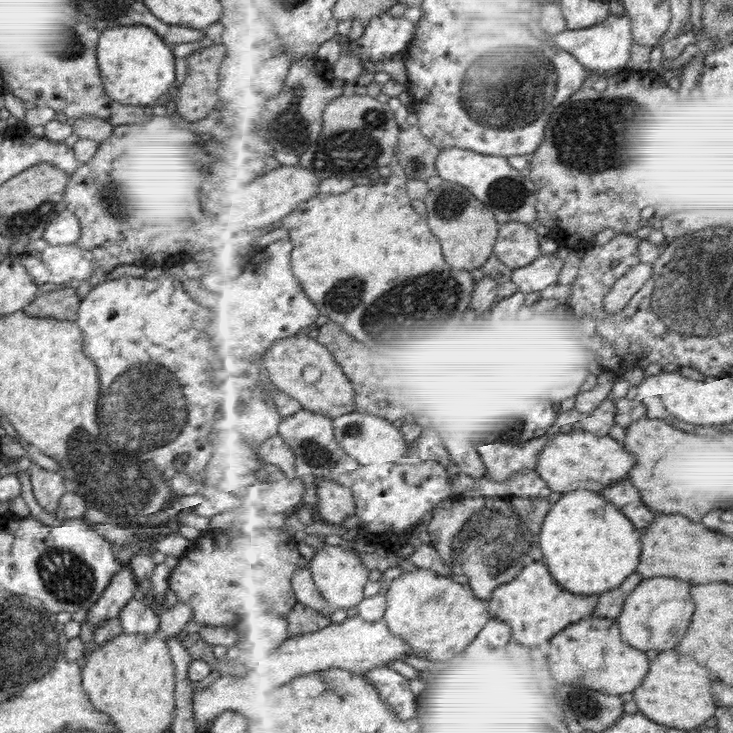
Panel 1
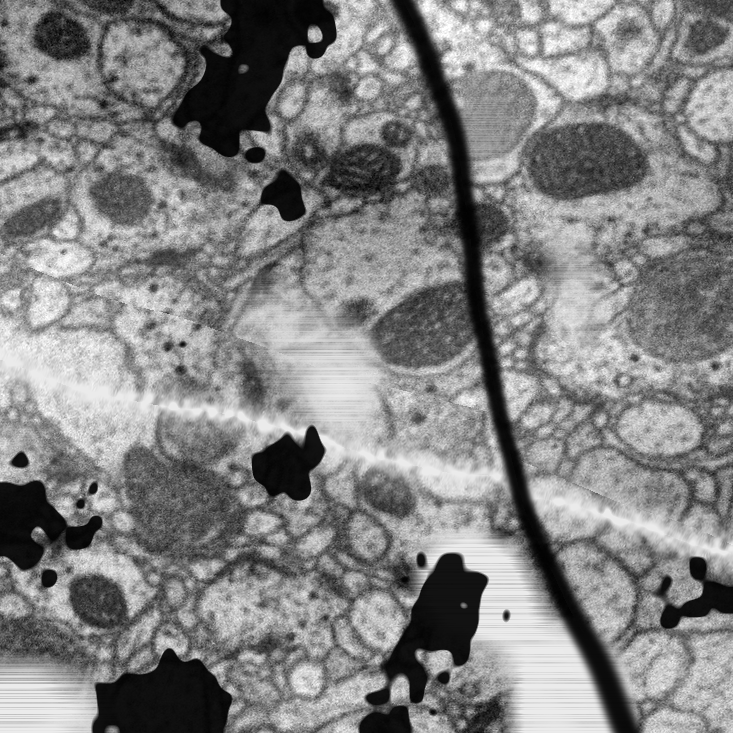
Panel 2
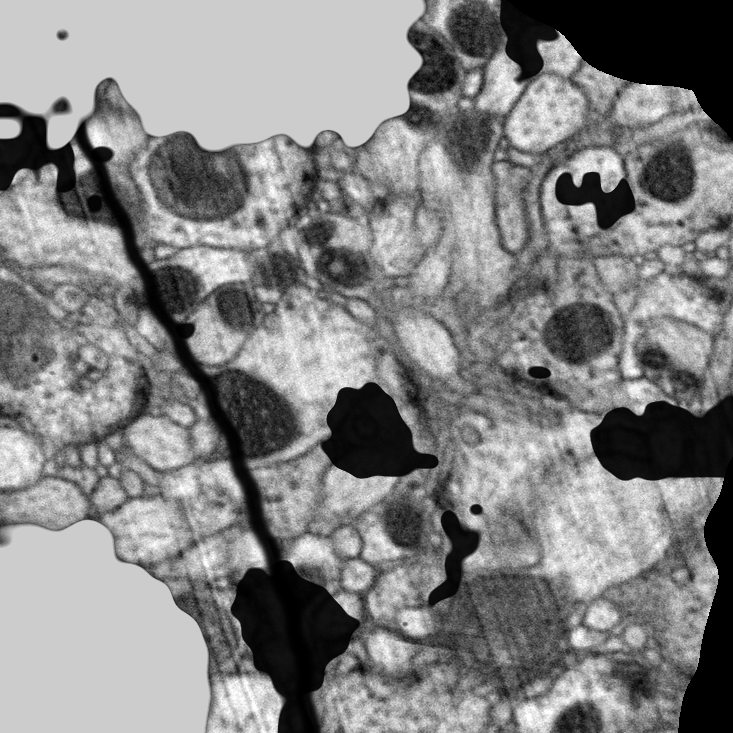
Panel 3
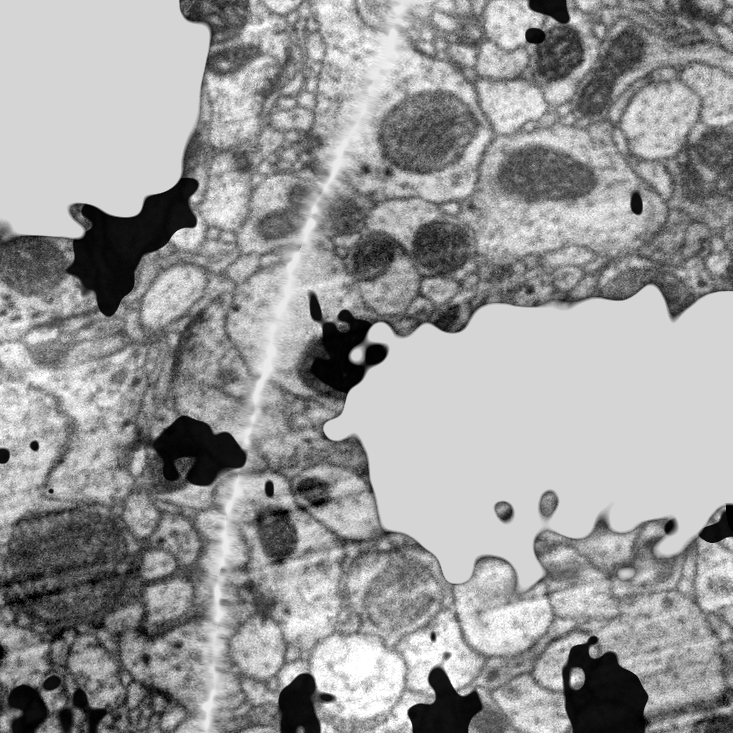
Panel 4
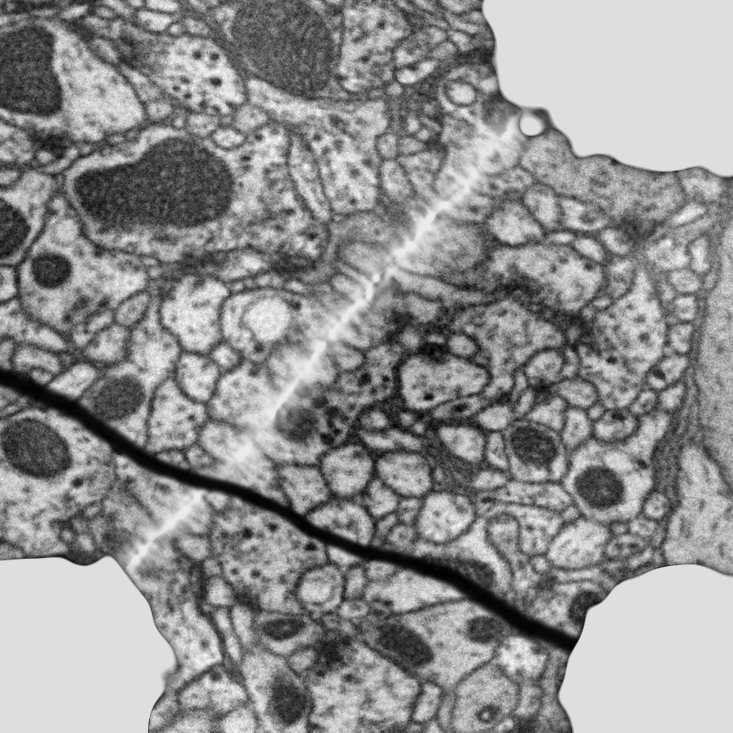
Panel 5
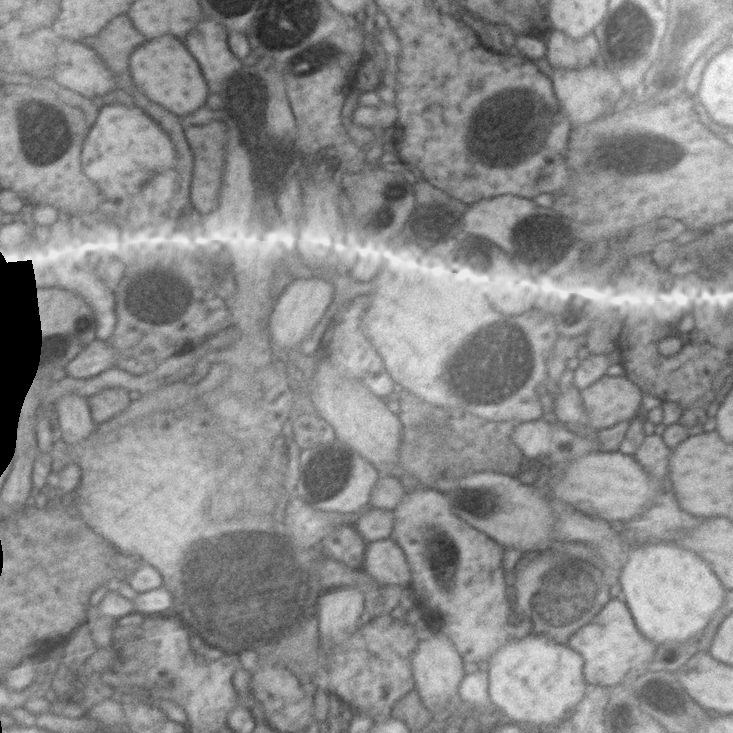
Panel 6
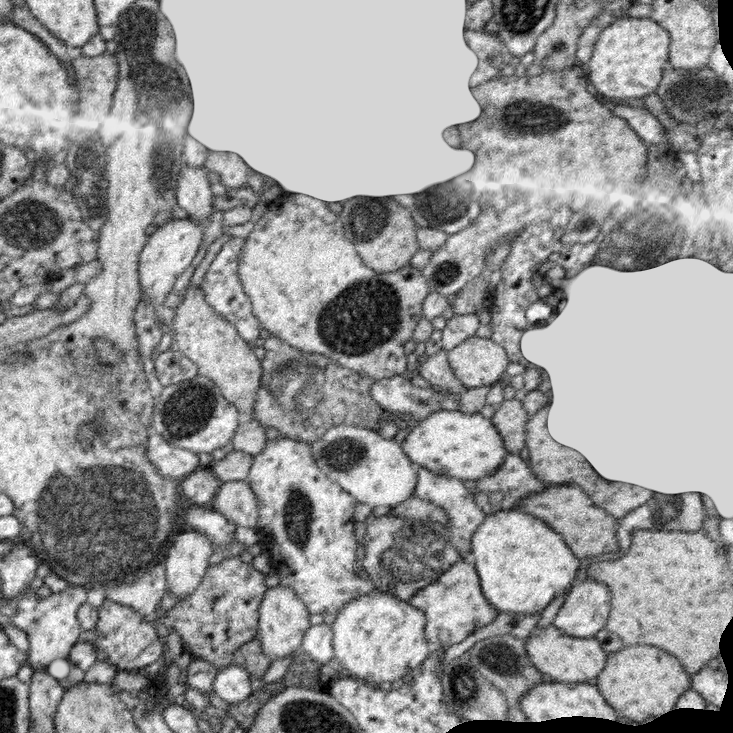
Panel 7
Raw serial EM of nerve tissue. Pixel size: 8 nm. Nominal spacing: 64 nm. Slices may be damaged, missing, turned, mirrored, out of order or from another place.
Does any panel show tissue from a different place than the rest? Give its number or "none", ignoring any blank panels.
5

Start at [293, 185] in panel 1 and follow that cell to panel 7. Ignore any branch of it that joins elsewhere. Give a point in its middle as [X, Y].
[172, 248]

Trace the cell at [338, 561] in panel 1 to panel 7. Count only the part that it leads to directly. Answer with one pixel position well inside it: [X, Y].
[284, 619]

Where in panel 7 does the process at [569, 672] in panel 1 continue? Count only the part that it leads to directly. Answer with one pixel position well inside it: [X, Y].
[565, 659]

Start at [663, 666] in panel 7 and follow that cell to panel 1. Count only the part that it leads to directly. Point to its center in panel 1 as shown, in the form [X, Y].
[677, 694]

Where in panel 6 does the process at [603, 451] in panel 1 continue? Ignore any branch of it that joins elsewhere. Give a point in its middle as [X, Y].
[609, 485]

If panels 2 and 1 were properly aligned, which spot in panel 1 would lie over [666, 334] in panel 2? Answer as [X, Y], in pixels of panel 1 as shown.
[684, 311]

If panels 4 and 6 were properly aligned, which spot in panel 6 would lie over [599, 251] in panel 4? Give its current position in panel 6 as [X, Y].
[695, 221]

